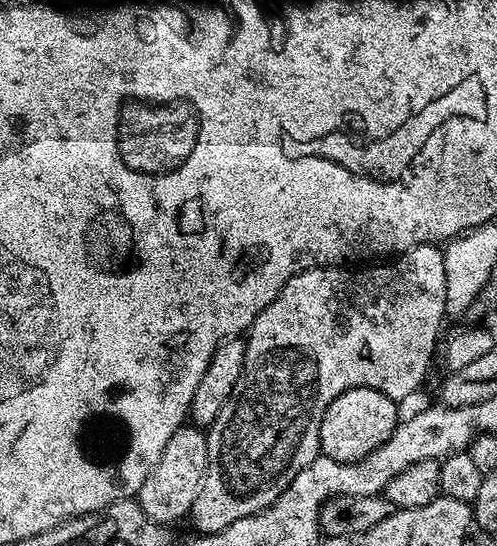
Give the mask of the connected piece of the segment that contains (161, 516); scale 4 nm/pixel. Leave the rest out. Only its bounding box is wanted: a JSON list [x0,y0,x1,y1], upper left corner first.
[137,425,208,525]

